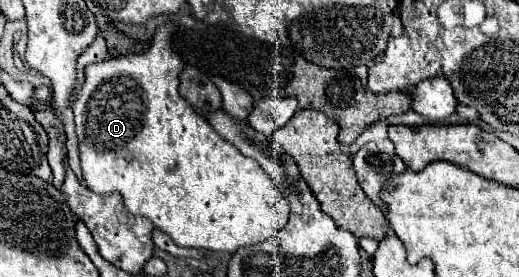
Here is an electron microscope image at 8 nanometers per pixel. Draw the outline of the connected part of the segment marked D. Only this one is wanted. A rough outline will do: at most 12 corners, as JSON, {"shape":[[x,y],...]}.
{"shape":[[160,26],[84,68],[82,178],[178,246],[236,252],[288,200],[178,94]]}

